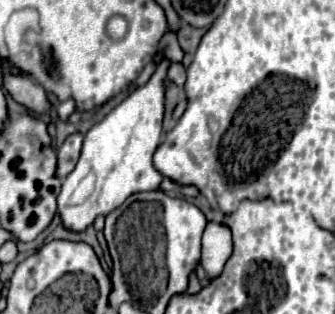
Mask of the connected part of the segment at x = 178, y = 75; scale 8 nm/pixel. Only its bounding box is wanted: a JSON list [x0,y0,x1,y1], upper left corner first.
[168,63,186,89]

